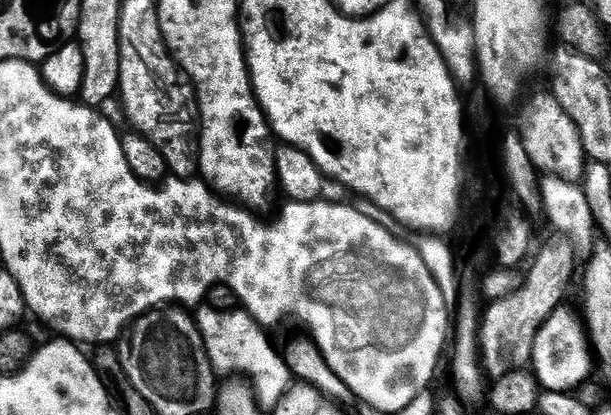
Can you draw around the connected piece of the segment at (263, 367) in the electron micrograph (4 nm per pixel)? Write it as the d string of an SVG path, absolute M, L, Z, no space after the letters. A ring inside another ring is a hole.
M200 306L195 309L194 319L202 334L202 342L208 351L208 361L217 373L243 374L253 381L264 380L267 376L285 375L285 357L279 351L276 353L268 345L267 334L269 333L261 327L255 317L244 310L241 310L242 312L219 312L216 308L204 307Z

